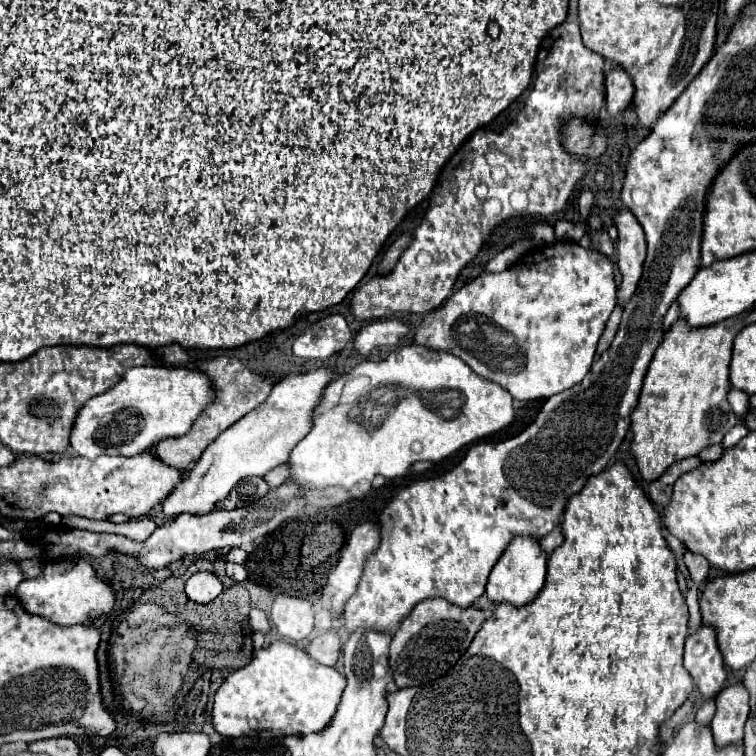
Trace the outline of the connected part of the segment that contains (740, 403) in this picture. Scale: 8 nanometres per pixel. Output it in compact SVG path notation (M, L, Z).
M730 387L730 393L728 393L728 401L734 409L734 413L738 417L744 417L748 413L748 393L736 389L736 387Z

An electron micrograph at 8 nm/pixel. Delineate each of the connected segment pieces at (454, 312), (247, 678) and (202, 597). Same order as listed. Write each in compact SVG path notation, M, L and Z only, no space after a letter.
M554 243L552 247L540 247L536 251L530 251L526 253L516 265L500 271L500 273L482 273L480 277L476 277L472 283L464 285L462 289L458 289L448 301L444 307L428 313L422 321L422 325L416 329L416 343L418 345L424 345L424 347L430 347L430 349L436 349L436 351L446 351L446 353L452 353L456 357L460 357L468 367L474 369L474 373L486 377L486 379L492 379L496 381L498 385L502 385L516 401L532 401L532 399L548 399L556 393L562 393L570 387L574 387L576 383L580 383L586 373L590 371L590 365L592 365L592 359L594 359L594 353L596 353L596 343L604 331L604 325L612 313L616 305L616 281L614 281L614 261L608 259L606 255L600 255L596 251L590 251L590 249L584 249L580 247L578 243Z
M274 641L270 647L260 649L254 653L252 661L230 673L220 689L216 691L214 707L212 707L212 725L214 729L224 737L255 736L255 731L271 731L271 737L287 735L308 735L310 733L322 733L340 703L342 691L346 687L346 677L338 673L334 667L320 665L312 657L308 657L302 649L286 643L286 641Z
M198 571L186 581L186 595L196 603L210 603L224 591L222 581L214 573Z

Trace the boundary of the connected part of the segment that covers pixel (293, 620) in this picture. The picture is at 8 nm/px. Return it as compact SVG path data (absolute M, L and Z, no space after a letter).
M278 595L272 607L272 621L278 633L296 643L314 631L314 617L312 601L304 601L300 597Z

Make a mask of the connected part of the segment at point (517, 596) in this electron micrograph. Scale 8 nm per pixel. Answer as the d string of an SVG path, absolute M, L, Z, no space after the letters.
M514 537L512 545L504 549L504 557L496 561L496 569L492 569L488 585L486 585L486 595L494 603L512 603L514 607L522 607L530 603L540 589L544 587L546 579L546 559L548 553L542 551L540 541L532 541L532 537Z

